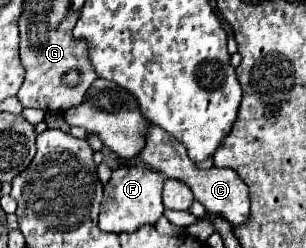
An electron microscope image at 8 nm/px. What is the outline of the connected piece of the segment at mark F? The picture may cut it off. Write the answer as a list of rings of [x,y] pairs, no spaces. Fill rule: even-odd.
[[[120,166],[104,186],[104,202],[100,208],[98,226],[104,232],[136,232],[144,224],[156,224],[164,214],[162,186],[164,176],[158,170],[144,166]]]

